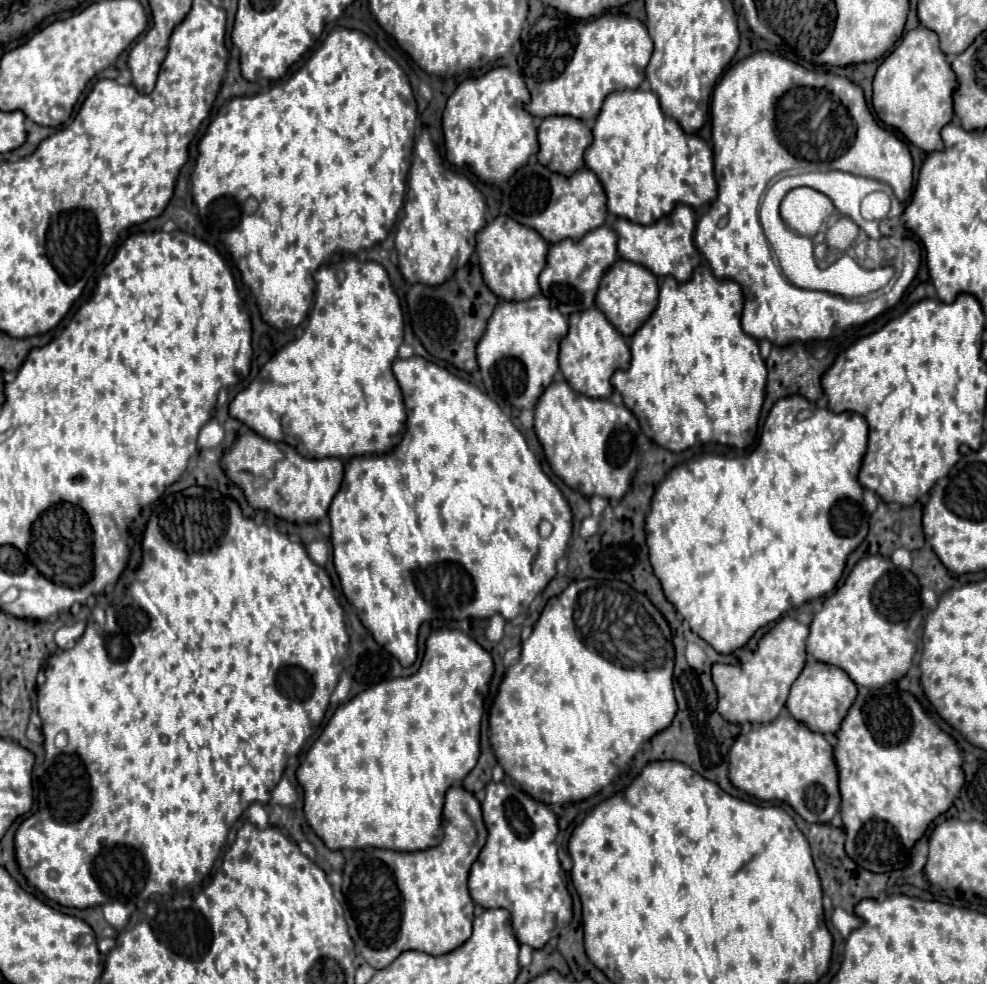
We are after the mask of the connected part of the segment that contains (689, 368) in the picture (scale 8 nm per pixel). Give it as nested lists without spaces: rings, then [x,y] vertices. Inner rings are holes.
[[[697,266],[693,278],[683,284],[671,276],[663,280],[655,312],[631,338],[633,358],[629,370],[617,370],[611,378],[611,384],[637,416],[647,438],[671,452],[683,452],[697,442],[721,442],[741,450],[755,442],[767,386],[767,366],[759,354],[759,342],[743,332],[741,314],[741,286],[733,280],[717,280],[709,266]]]

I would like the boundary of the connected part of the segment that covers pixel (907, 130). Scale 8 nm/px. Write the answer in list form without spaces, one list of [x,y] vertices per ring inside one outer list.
[[[919,26],[905,34],[901,44],[881,62],[873,80],[873,106],[879,118],[901,130],[907,140],[925,152],[941,152],[941,128],[953,120],[953,94],[959,80],[939,48],[935,32]]]

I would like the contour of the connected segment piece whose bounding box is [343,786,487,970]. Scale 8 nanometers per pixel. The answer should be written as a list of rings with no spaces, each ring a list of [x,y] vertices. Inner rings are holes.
[[[461,786],[449,788],[443,806],[443,832],[445,838],[439,846],[421,852],[393,852],[379,848],[355,850],[349,854],[343,868],[343,894],[359,926],[361,940],[357,950],[375,968],[387,968],[401,952],[417,950],[429,956],[443,956],[465,944],[473,926],[473,900],[467,890],[467,878],[473,862],[487,842],[487,826],[483,822],[479,800]]]

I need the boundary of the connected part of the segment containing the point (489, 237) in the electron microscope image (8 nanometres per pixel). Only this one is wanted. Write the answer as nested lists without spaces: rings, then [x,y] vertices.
[[[497,216],[477,234],[477,254],[483,280],[497,298],[507,302],[529,300],[529,296],[537,296],[541,292],[539,274],[547,264],[547,252],[549,244],[537,230],[519,224],[509,216]]]

